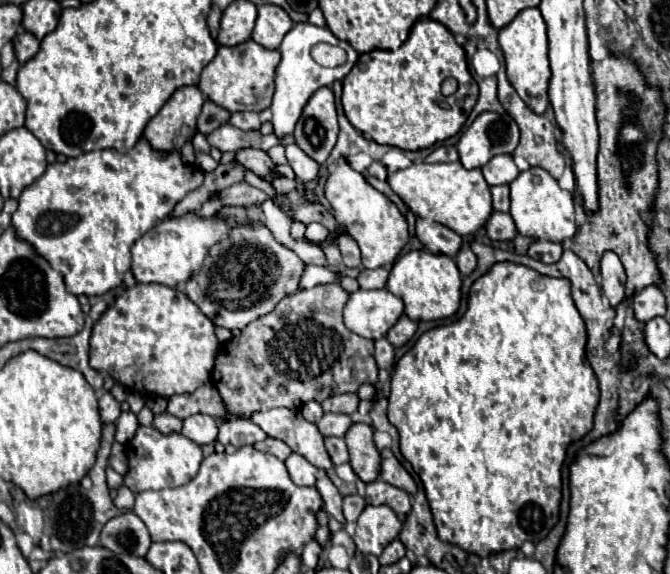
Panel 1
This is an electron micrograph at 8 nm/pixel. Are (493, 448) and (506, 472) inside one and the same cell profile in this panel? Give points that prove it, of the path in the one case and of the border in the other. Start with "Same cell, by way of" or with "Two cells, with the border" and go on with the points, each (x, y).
Same cell, by way of (495, 460)

